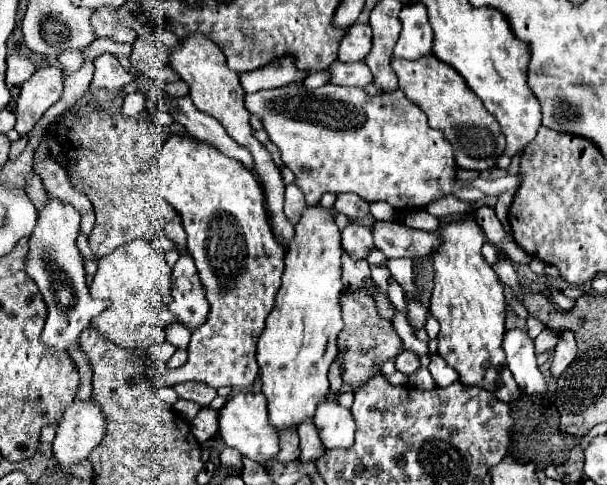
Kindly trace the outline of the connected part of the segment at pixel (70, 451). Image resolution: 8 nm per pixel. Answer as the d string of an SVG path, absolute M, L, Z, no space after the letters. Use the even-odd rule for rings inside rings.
M73 401L57 421L57 437L53 441L55 459L59 465L77 465L87 459L103 437L105 419L101 417L101 409L91 401Z

